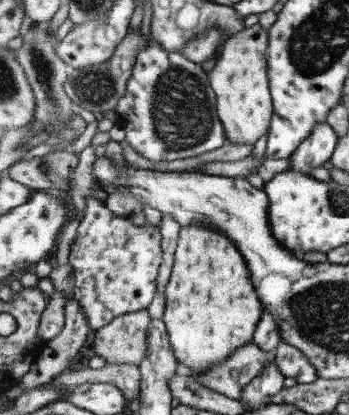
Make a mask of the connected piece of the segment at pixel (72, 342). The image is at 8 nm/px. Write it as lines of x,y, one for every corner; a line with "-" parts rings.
76,298
69,299
65,312
66,325
63,332
44,344
31,370
18,382
21,394
50,382
67,369
79,348
93,335
86,311

